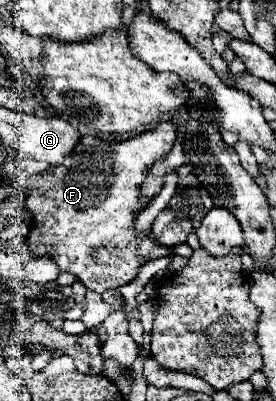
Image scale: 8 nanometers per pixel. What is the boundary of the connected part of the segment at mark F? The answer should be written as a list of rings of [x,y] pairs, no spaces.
[[[167,121],[151,131],[145,131],[125,141],[81,135],[79,143],[73,147],[71,155],[63,159],[61,165],[49,167],[39,175],[29,177],[25,185],[25,193],[27,193],[27,209],[33,215],[33,225],[29,231],[31,251],[35,251],[35,255],[55,255],[55,251],[59,251],[59,257],[55,257],[57,267],[61,271],[73,273],[79,281],[85,283],[89,291],[97,291],[97,293],[131,283],[137,277],[137,271],[143,263],[151,259],[167,257],[171,249],[159,245],[151,229],[139,235],[135,231],[135,219],[145,207],[149,207],[149,201],[143,199],[141,195],[141,185],[149,169],[171,153],[177,141],[177,133],[179,133],[177,125],[173,121]]]

